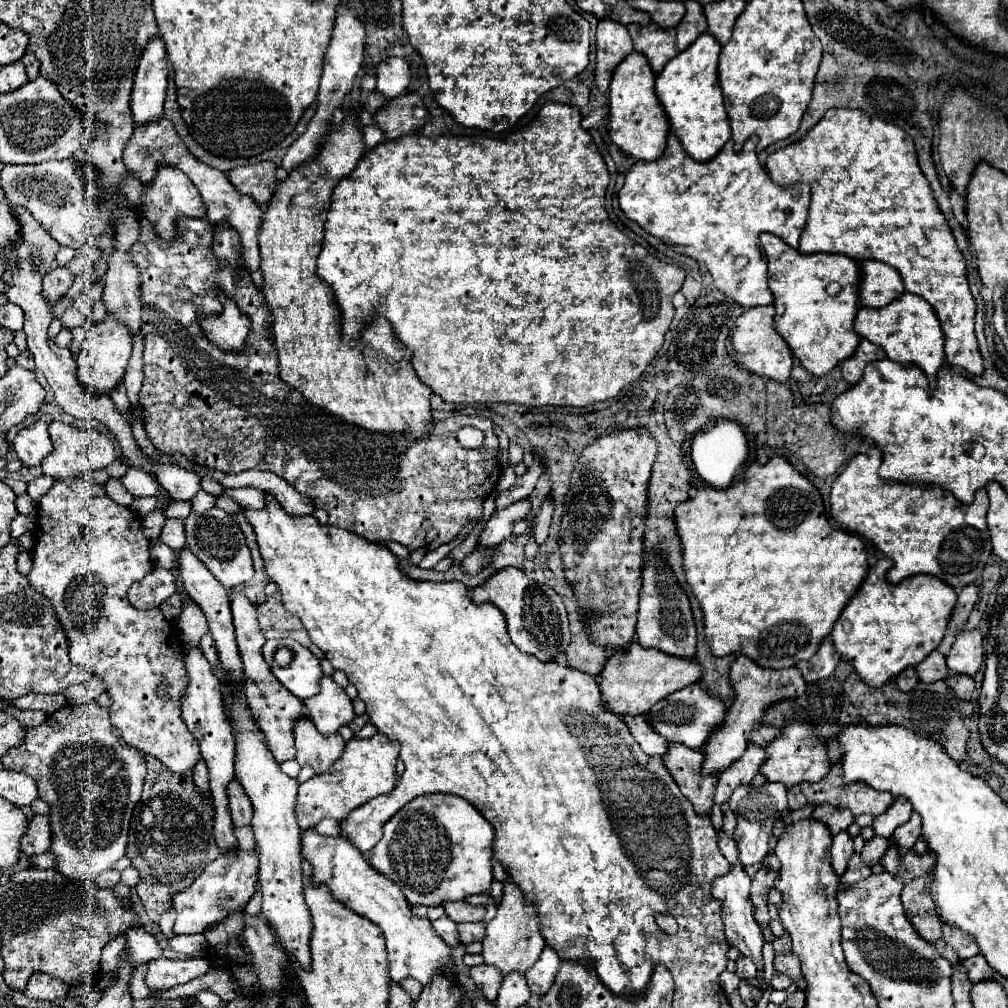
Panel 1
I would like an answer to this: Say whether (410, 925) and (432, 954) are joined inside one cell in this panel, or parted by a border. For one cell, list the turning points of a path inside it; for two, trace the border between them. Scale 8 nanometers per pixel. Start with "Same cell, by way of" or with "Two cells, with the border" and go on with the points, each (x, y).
Same cell, by way of (421, 941)

